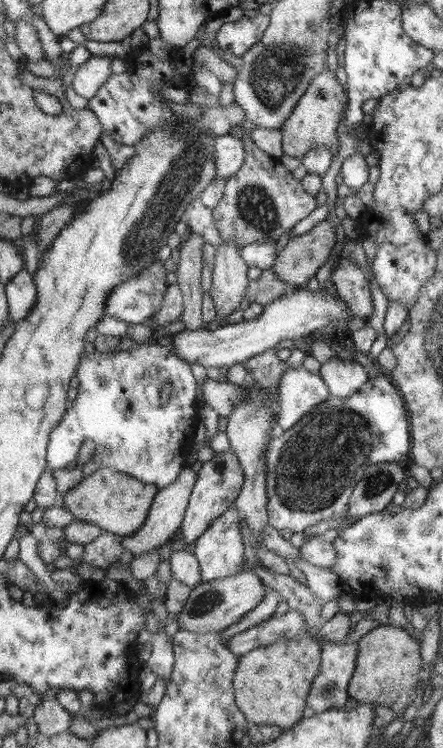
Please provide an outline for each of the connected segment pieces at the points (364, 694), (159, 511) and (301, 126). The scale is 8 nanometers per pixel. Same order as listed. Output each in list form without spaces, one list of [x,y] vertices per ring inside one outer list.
[[[378,625],[358,641],[356,666],[348,686],[348,695],[358,704],[385,706],[402,718],[408,706],[413,705],[419,695],[422,657],[421,641],[412,637],[402,627]]]
[[[191,466],[183,467],[182,471],[178,473],[175,482],[172,482],[165,488],[159,488],[158,493],[154,496],[152,506],[150,506],[148,510],[146,522],[142,524],[142,528],[136,530],[136,532],[130,534],[130,536],[123,537],[122,545],[124,545],[124,551],[130,550],[133,556],[138,556],[142,553],[159,549],[168,542],[182,524],[190,494],[193,492],[197,479],[198,474]]]
[[[326,67],[322,73],[310,81],[306,92],[296,102],[290,118],[286,118],[286,122],[282,124],[279,131],[282,135],[280,153],[302,159],[310,148],[326,146],[326,148],[330,148],[330,154],[333,157],[336,156],[338,148],[340,148],[336,130],[338,130],[340,120],[345,117],[347,101],[347,87],[340,85],[336,73]]]

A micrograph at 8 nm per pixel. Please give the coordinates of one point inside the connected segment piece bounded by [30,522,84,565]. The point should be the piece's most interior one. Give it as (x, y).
(48, 538)

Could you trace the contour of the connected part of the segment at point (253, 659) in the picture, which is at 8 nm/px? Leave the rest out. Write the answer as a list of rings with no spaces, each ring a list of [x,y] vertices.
[[[308,634],[302,638],[280,636],[274,644],[258,646],[240,655],[233,688],[236,705],[248,723],[278,726],[283,732],[295,726],[304,716],[312,683],[320,670],[321,656],[319,641]]]

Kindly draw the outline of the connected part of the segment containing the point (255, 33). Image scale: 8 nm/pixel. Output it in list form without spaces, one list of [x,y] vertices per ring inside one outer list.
[[[260,13],[254,18],[243,16],[237,21],[224,23],[217,32],[216,41],[222,50],[230,50],[241,57],[263,37],[268,24],[268,14]]]

